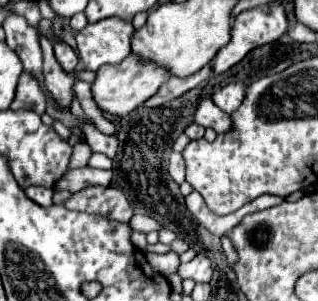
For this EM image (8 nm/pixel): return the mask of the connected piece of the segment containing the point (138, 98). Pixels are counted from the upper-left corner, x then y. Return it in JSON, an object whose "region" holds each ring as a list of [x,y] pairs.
{"region":[[[129,54],[119,66],[101,66],[97,70],[97,80],[93,82],[91,90],[97,106],[103,112],[125,116],[141,106],[145,100],[149,100],[161,88],[161,84],[167,82],[169,76],[171,72],[167,68],[155,66],[155,62],[143,62],[137,54]]]}

